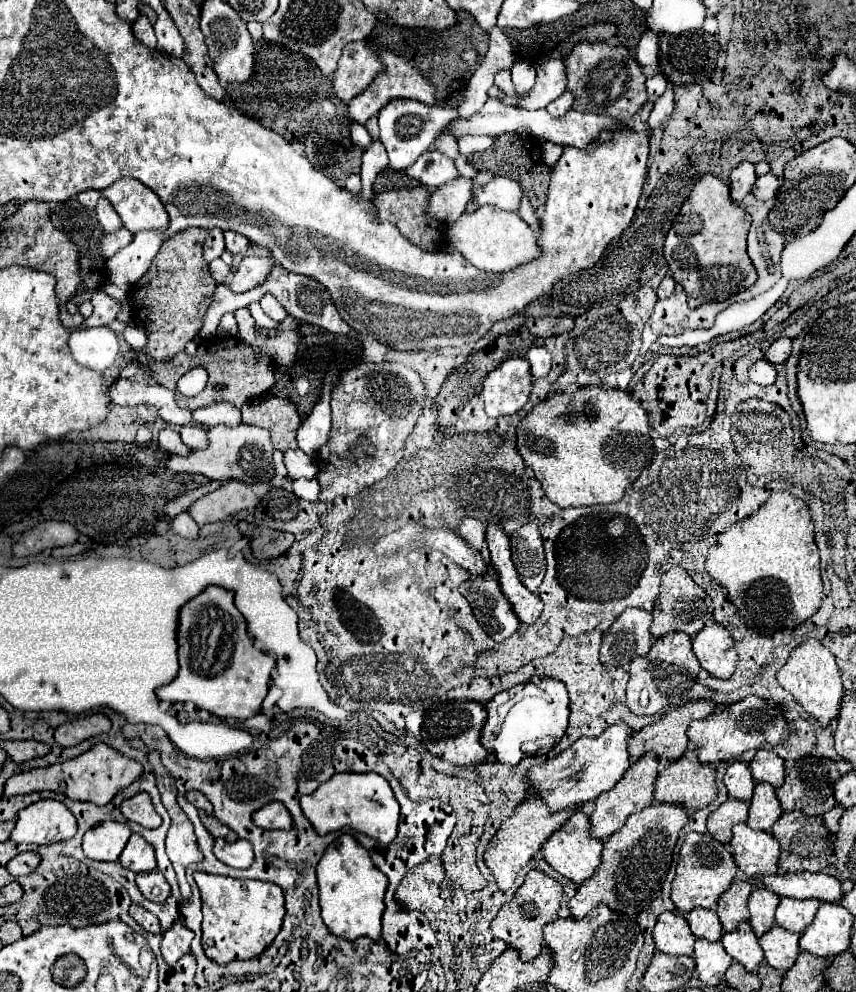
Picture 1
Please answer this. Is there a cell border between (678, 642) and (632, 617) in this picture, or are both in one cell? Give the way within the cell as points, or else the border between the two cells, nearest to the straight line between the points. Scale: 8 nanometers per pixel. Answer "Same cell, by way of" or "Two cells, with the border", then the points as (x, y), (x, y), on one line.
Two cells, with the border (629, 665), (633, 658), (636, 658), (637, 656), (647, 656), (649, 650), (651, 649), (653, 640)

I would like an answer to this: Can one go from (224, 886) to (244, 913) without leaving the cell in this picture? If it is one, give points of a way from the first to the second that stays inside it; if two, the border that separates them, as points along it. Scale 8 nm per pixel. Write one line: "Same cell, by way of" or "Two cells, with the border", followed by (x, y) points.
Same cell, by way of (236, 900)

